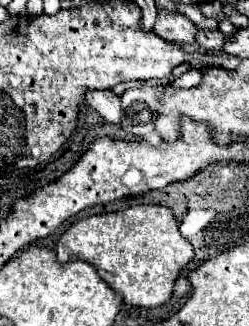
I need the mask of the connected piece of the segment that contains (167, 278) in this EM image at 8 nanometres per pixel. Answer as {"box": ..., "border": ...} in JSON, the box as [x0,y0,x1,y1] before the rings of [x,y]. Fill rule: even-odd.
{"box":[55,204,193,308],"border":[[[141,204],[141,206],[131,206],[119,212],[111,214],[95,214],[89,218],[83,218],[75,222],[57,242],[55,246],[57,260],[61,264],[71,262],[81,258],[83,262],[93,264],[99,268],[99,276],[123,298],[123,304],[129,306],[143,306],[143,308],[155,308],[165,304],[171,298],[175,278],[179,278],[179,272],[193,260],[193,246],[189,240],[185,240],[179,232],[179,226],[171,214],[169,208],[165,206],[151,206],[151,204]]]}

